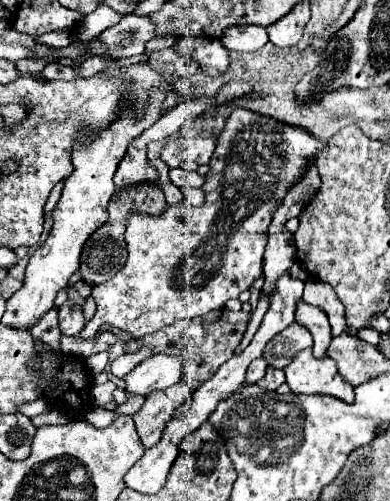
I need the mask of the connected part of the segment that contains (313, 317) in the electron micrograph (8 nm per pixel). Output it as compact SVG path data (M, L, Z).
M301 303L301 309L297 309L295 321L305 323L305 327L313 335L313 353L315 353L315 357L325 359L327 357L327 349L329 349L331 339L333 339L331 327L329 327L329 321L327 321L327 315L319 307Z

